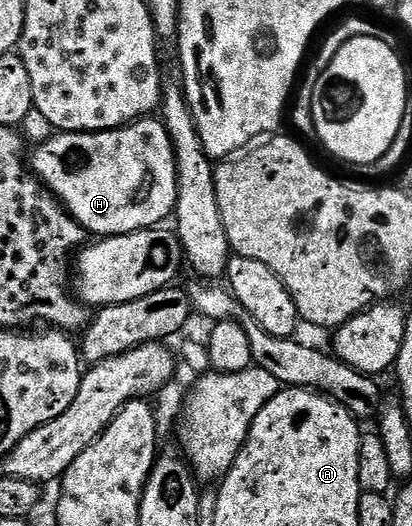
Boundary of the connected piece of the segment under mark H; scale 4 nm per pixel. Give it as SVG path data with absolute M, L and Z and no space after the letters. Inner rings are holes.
M145 117L134 123L128 123L125 127L119 127L113 131L66 131L53 134L53 139L48 139L36 152L30 155L30 171L35 178L39 179L57 199L60 200L65 211L84 228L85 232L94 234L96 237L110 235L129 235L135 231L146 231L161 226L164 218L171 216L176 209L176 163L175 149L163 122L156 117Z

